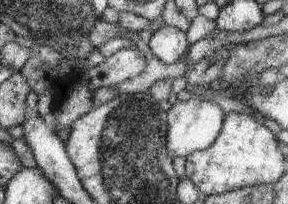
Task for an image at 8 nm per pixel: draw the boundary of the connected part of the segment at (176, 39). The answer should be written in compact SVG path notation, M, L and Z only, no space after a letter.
M166 24L153 33L148 45L159 61L172 64L184 58L191 44L185 31Z

